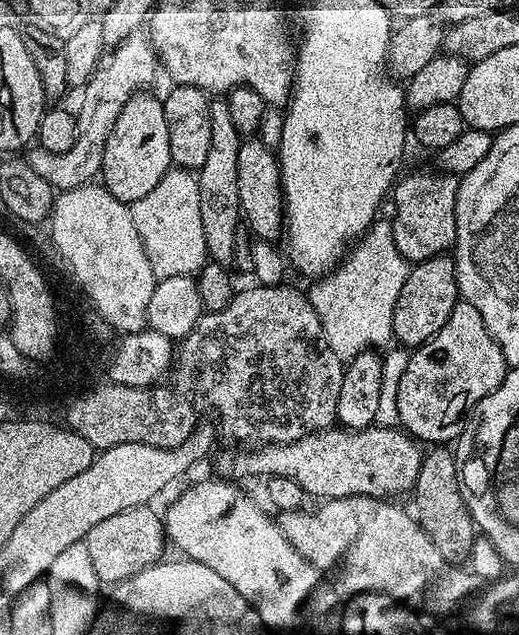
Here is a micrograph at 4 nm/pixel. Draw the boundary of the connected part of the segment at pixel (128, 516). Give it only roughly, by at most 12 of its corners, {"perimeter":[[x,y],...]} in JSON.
{"perimeter":[[150,504],[120,510],[84,543],[103,585],[163,559],[168,537]]}

